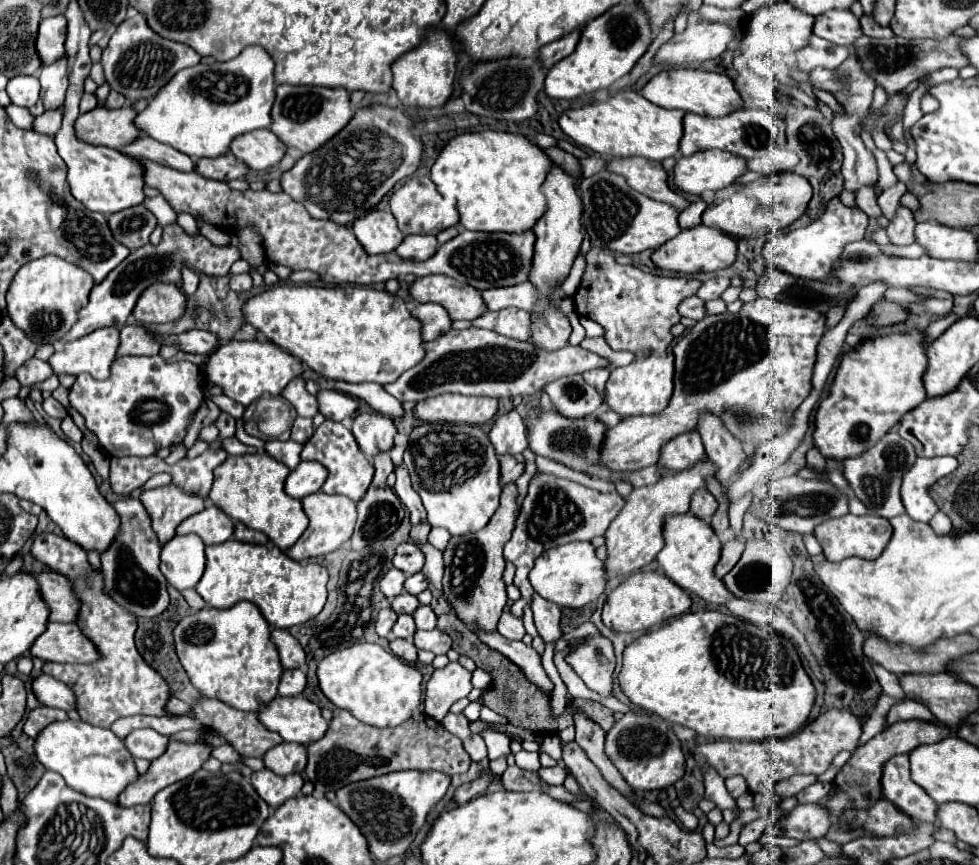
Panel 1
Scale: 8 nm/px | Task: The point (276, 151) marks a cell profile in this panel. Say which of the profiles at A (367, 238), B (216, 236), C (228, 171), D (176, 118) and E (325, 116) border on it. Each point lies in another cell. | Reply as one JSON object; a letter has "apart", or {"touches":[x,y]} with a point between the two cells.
{"A":"apart","B":"apart","C":{"touches":[240,160]},"D":{"touches":[245,133]},"E":{"touches":[278,137]}}

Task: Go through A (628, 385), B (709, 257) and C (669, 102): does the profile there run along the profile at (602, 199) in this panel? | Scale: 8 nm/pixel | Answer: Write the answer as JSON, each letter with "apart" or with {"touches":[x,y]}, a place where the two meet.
{"A":"apart","B":{"touches":[668,240]},"C":"apart"}

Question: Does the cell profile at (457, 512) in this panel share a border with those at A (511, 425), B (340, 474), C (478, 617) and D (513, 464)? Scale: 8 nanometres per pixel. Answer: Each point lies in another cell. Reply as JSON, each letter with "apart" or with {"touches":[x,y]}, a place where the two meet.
{"A":{"touches":[492,445]},"B":"apart","C":{"touches":[487,522]},"D":{"touches":[499,471]}}

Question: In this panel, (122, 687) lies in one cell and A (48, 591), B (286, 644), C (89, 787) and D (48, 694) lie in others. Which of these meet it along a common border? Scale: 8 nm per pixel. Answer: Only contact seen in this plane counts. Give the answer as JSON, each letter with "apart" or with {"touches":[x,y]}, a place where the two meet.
{"A":{"touches":[74,592]},"B":"apart","C":{"touches":[94,725]},"D":{"touches":[64,684]}}

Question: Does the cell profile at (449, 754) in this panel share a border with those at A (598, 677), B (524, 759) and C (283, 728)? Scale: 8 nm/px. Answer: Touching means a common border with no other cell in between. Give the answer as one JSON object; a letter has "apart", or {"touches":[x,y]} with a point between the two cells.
{"A":"apart","B":"apart","C":{"touches":[321,736]}}

